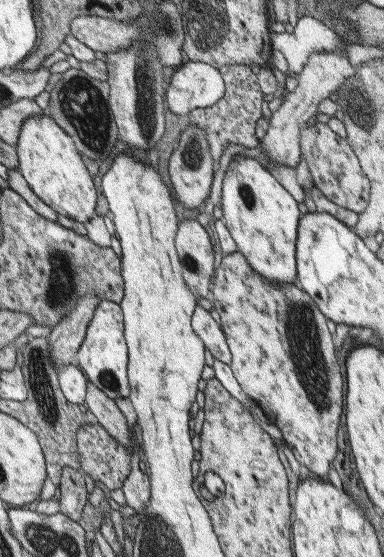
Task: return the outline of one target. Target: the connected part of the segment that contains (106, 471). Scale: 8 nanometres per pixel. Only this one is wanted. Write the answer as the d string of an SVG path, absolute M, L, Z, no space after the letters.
M99 422L79 429L78 447L85 473L111 491L123 489L133 470L130 448L121 445Z

